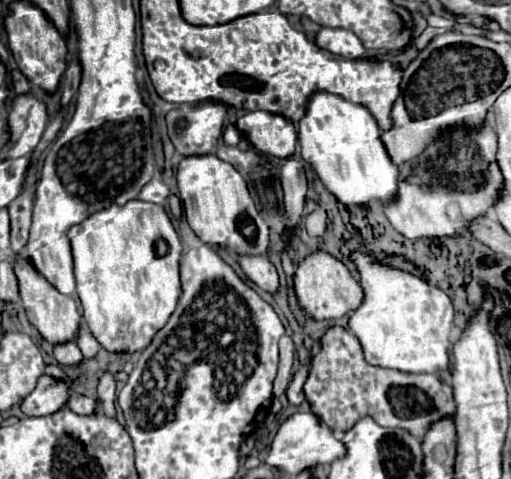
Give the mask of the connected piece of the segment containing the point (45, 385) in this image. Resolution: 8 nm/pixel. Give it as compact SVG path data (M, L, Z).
M43 374L35 390L23 400L21 410L25 416L49 416L61 410L69 400L69 382Z

